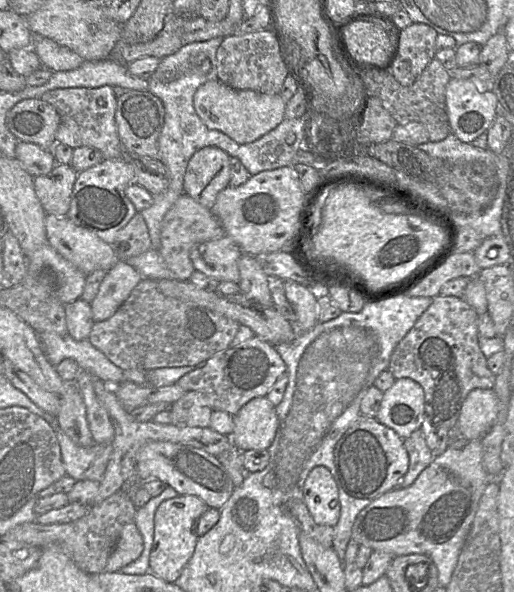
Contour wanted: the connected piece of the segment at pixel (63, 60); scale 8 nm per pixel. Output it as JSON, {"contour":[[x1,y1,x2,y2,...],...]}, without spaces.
{"contour":[[35,35,32,49,38,56,41,66,52,72,72,70,83,63,78,54,41,35]]}

